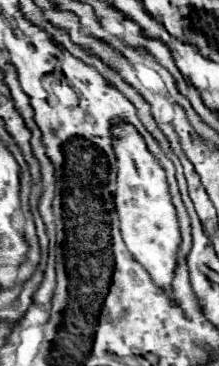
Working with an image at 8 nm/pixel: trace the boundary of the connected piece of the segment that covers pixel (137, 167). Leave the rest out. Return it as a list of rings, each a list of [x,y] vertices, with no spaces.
[[[114,127],[114,153],[118,159],[118,189],[114,195],[116,211],[120,217],[120,229],[128,251],[150,273],[152,281],[160,287],[170,287],[176,267],[176,253],[180,245],[180,231],[174,205],[170,203],[166,173],[160,163],[148,153],[144,139],[134,127]]]

